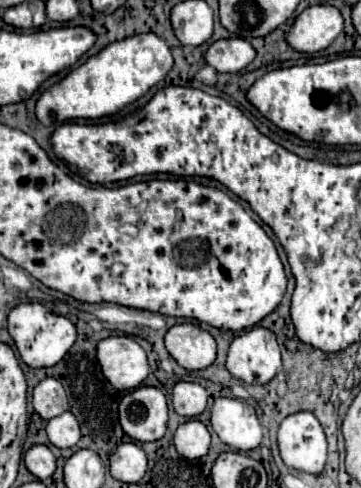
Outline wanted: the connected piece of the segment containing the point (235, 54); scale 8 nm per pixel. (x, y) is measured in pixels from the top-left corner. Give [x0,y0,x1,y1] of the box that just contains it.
[206,37,256,73]

